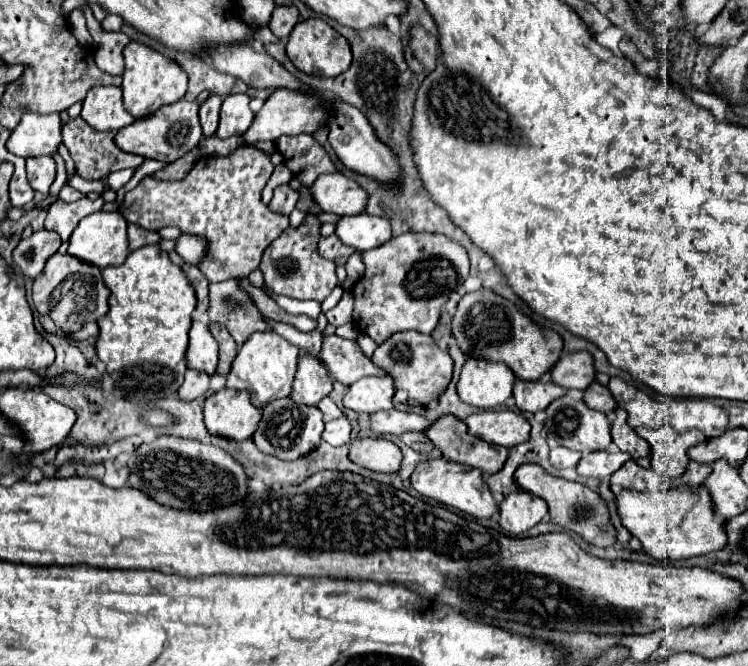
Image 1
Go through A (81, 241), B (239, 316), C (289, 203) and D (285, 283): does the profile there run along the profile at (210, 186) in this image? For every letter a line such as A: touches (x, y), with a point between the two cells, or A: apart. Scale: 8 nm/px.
A: touches (123, 216)
B: touches (223, 280)
C: touches (276, 212)
D: touches (269, 244)

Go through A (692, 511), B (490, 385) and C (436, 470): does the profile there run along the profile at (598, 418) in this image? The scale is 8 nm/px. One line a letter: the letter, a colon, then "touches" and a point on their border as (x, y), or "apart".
A: apart
B: apart
C: apart

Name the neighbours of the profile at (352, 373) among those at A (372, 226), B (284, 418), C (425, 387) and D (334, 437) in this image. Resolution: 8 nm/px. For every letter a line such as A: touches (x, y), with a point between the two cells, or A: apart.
A: apart
B: apart
C: touches (378, 366)
D: apart

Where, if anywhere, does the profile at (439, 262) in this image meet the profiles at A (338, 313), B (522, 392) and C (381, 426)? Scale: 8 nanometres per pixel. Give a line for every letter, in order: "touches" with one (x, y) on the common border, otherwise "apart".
A: touches (353, 303)
B: apart
C: apart

